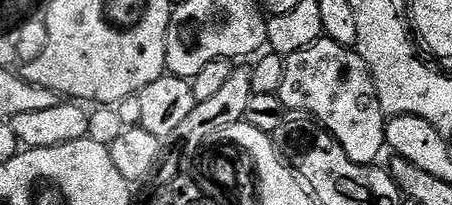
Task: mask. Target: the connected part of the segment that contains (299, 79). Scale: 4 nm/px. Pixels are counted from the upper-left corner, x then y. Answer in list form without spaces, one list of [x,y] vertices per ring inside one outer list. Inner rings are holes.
[[[319,38],[307,49],[299,49],[295,53],[284,56],[283,85],[279,85],[277,96],[283,101],[286,111],[302,111],[316,119],[326,131],[330,131],[343,145],[343,153],[351,157],[359,165],[373,165],[378,162],[381,150],[386,150],[385,126],[387,116],[379,105],[379,93],[375,89],[375,81],[371,77],[371,69],[367,69],[367,61],[352,47],[344,47],[327,38]]]

